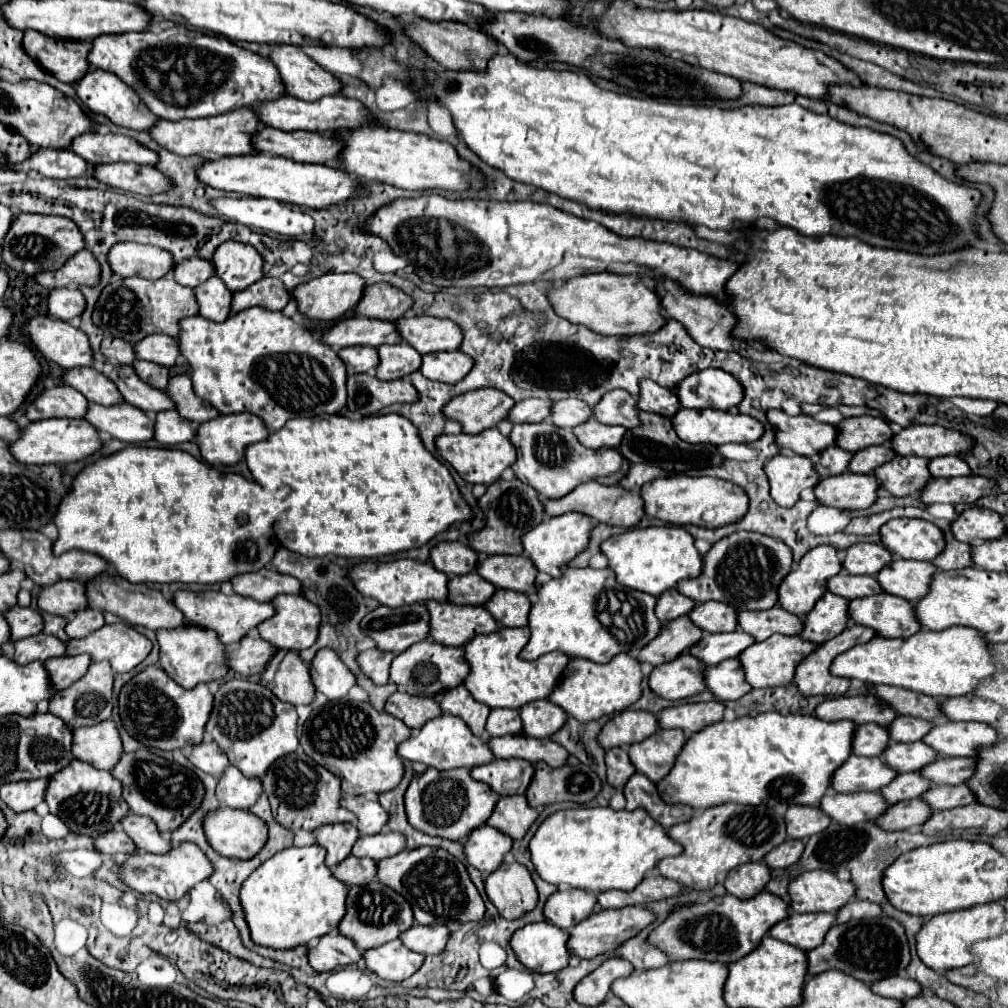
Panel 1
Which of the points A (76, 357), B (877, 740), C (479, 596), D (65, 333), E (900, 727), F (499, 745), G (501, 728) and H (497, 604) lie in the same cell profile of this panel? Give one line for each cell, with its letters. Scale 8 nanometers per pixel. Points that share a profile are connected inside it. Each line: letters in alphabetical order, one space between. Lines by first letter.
A D
B
C
E
F
G
H

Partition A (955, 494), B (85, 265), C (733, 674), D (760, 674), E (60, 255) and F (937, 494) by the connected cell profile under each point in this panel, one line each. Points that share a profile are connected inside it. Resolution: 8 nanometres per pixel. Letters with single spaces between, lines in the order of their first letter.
A F
B
C
D
E

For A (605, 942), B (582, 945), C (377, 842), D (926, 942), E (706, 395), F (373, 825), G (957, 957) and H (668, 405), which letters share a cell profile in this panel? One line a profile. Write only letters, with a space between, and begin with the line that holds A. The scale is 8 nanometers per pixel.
A B
C
D G
E
F
H

